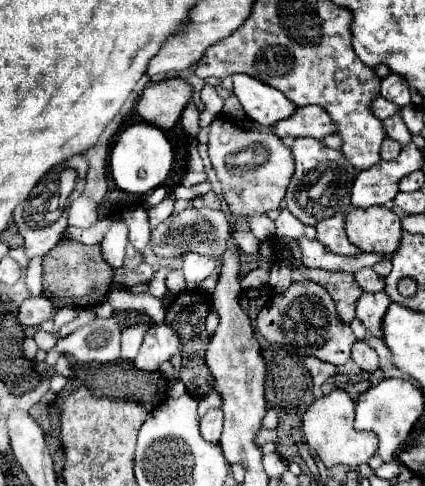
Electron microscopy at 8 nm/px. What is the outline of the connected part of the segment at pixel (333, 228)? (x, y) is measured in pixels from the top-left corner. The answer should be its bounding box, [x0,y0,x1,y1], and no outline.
[317,214,361,256]

